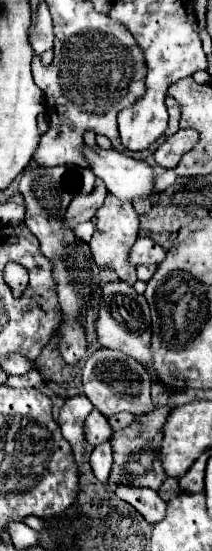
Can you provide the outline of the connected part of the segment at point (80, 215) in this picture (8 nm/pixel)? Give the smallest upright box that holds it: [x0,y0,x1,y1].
[66,180,106,228]

